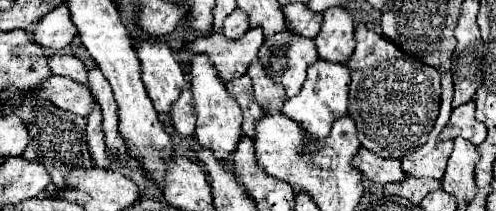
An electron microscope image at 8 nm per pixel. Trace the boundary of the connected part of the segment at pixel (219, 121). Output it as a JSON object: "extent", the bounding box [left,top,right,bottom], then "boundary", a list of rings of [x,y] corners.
{"extent":[189,53,241,159],"boundary":[[[195,53],[191,57],[189,63],[189,83],[191,83],[191,93],[193,93],[193,101],[195,101],[195,111],[197,111],[197,129],[195,129],[195,137],[197,141],[215,151],[217,159],[227,159],[239,139],[241,139],[241,111],[239,111],[239,103],[235,103],[233,95],[227,91],[219,71],[215,69],[215,65],[207,59],[205,53]]]}

